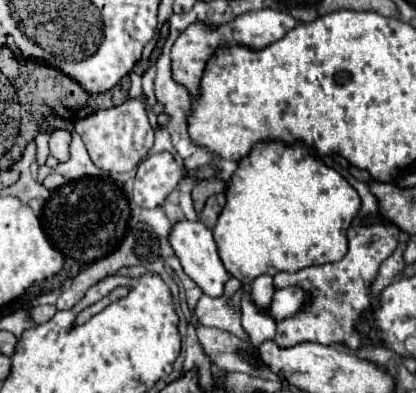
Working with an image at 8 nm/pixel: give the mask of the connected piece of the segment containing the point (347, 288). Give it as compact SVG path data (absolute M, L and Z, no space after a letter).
M378 223L370 227L350 227L348 231L348 253L338 263L306 267L296 273L276 273L274 287L296 285L306 291L304 307L294 315L278 323L276 345L292 347L298 343L342 343L352 351L360 347L360 333L356 321L370 309L370 285L376 279L380 263L392 255L398 245L398 227L394 223Z

